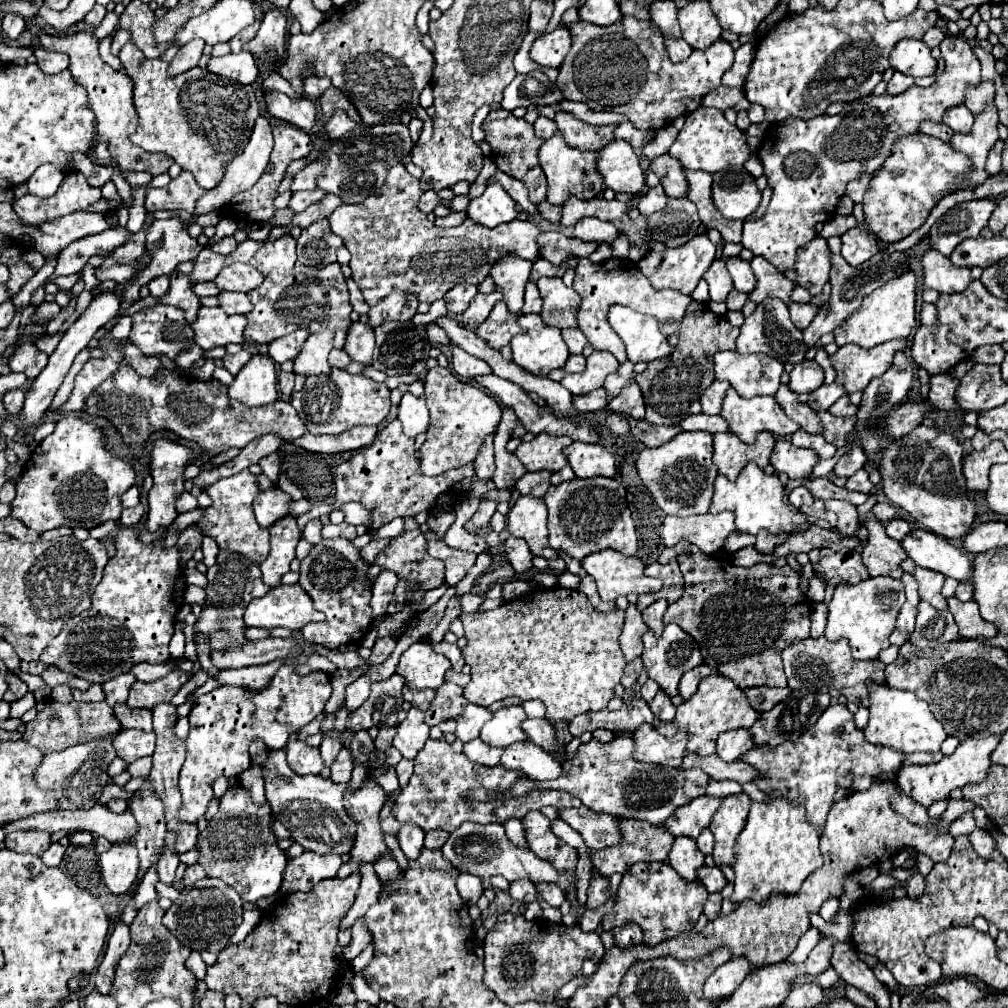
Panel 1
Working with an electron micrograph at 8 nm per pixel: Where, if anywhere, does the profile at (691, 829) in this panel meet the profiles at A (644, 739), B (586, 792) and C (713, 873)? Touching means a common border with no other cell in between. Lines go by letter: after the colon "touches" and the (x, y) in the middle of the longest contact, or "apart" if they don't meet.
A: apart
B: touches (681, 807)
C: apart

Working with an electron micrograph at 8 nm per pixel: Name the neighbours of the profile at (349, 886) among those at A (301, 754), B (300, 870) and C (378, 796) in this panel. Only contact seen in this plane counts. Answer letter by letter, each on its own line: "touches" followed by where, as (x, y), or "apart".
A: apart
B: touches (312, 888)
C: touches (347, 875)

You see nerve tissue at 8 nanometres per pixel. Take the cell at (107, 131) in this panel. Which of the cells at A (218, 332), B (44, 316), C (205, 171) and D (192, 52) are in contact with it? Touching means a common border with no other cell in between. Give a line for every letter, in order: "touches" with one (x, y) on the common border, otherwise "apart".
A: apart
B: apart
C: touches (137, 123)
D: apart

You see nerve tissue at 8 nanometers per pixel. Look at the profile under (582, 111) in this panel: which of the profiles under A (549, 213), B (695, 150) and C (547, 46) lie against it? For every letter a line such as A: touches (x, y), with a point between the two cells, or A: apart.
A: apart
B: apart
C: apart

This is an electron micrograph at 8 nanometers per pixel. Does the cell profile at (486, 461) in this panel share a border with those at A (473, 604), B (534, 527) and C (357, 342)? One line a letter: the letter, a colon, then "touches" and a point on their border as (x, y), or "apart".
A: apart
B: apart
C: apart

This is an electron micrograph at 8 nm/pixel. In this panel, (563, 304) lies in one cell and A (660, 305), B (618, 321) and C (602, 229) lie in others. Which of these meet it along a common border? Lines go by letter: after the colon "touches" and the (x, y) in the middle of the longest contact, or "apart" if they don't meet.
A: touches (579, 305)
B: apart
C: apart

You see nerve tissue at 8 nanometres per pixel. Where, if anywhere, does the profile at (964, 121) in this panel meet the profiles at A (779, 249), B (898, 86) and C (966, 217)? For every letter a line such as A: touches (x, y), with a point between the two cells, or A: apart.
A: touches (948, 108)
B: apart
C: apart

